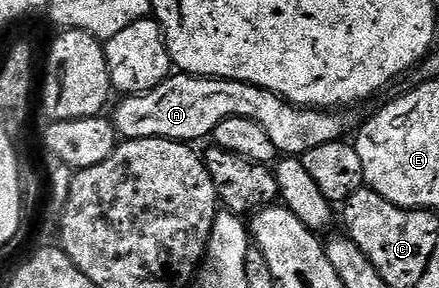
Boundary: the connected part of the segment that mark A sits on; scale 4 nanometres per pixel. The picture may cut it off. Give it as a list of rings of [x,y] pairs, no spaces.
[[[170,75],[155,90],[125,96],[122,104],[111,113],[118,137],[125,140],[163,138],[182,142],[198,142],[212,137],[219,122],[227,118],[251,118],[267,130],[278,153],[285,158],[300,158],[307,150],[335,142],[346,134],[345,120],[341,114],[329,110],[310,110],[290,104],[279,94],[238,80],[215,80],[207,76]]]

